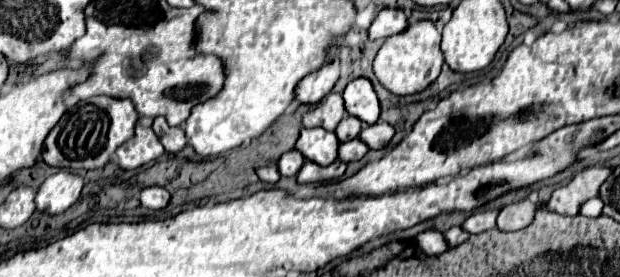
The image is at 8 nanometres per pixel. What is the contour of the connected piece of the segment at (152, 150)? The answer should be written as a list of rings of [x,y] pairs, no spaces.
[[[136,124],[136,134],[116,150],[116,164],[120,170],[136,170],[148,162],[158,160],[164,154],[160,140],[152,128]]]

